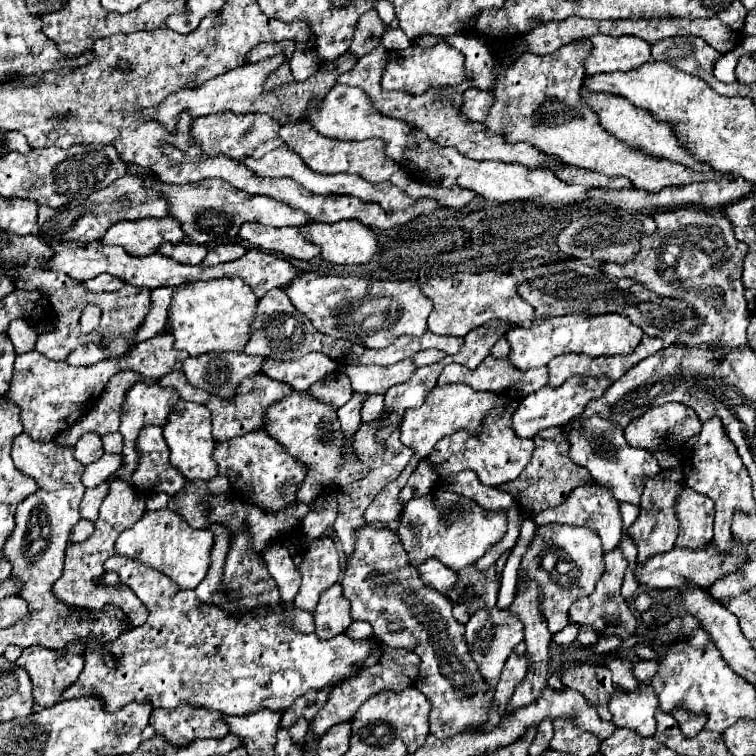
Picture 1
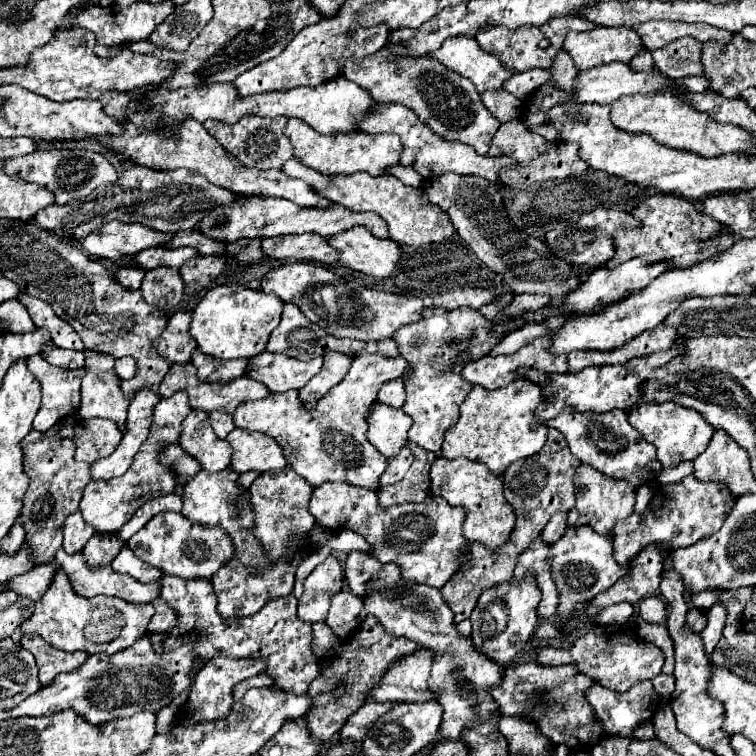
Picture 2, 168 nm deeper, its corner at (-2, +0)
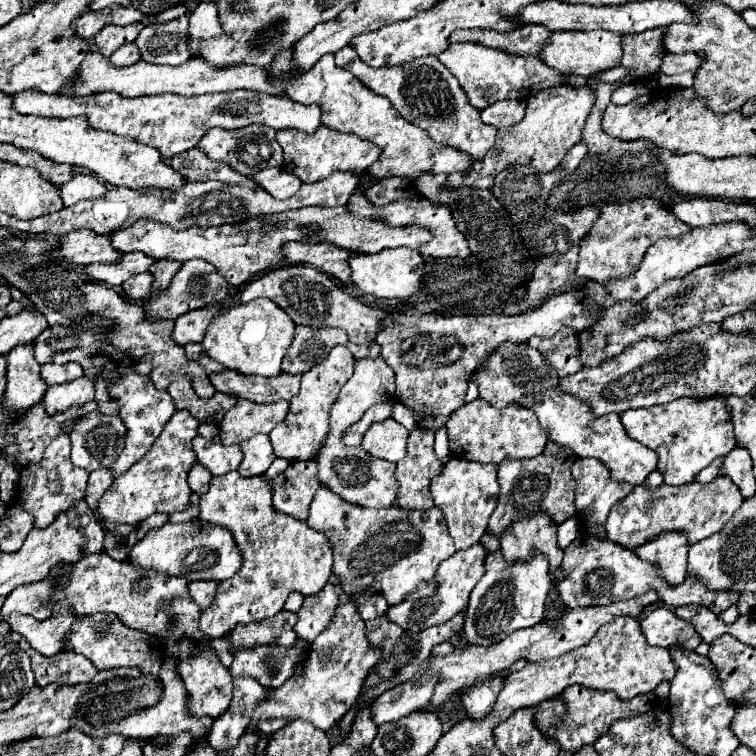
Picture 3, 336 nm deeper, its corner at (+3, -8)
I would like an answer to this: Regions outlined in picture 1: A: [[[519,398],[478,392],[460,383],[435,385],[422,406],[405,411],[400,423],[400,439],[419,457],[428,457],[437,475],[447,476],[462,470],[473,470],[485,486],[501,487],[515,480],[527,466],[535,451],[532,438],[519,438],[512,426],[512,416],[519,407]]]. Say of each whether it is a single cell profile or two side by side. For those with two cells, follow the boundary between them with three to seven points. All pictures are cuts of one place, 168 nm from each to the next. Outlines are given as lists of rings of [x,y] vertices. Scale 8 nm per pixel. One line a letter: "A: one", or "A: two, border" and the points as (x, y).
A: two, border (500, 396), (484, 414), (476, 433), (459, 430), (447, 434), (431, 449), (428, 456)

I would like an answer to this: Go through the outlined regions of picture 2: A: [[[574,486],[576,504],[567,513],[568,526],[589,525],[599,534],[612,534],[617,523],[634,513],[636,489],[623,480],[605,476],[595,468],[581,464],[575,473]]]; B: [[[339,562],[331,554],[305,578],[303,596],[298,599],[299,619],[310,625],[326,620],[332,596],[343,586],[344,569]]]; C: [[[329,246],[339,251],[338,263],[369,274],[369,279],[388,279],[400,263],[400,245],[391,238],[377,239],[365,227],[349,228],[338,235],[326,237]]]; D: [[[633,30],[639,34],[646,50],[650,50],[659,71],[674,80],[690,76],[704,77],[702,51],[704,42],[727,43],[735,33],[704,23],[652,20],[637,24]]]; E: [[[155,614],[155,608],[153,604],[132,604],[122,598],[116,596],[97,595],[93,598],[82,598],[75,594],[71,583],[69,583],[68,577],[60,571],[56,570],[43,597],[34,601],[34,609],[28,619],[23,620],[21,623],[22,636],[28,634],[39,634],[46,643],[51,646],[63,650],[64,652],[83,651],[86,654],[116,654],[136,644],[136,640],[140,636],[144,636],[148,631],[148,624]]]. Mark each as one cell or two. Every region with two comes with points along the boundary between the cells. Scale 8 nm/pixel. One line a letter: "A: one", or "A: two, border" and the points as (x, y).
A: one
B: one
C: one
D: two, border (702, 43), (695, 36), (682, 35), (669, 41), (664, 46), (651, 51)
E: one

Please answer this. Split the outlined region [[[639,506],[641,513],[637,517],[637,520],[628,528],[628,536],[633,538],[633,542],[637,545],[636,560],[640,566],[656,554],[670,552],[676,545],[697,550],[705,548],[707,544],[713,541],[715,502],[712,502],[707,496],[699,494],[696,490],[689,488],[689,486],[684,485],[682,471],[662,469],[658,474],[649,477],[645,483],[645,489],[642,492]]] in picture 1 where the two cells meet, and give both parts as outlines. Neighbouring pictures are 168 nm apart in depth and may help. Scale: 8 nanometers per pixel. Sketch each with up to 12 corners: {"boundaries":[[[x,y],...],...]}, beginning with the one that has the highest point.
{"boundaries":[[[682,471],[649,477],[628,536],[637,564],[676,546]],[[684,485],[678,547],[712,543],[715,502]]]}

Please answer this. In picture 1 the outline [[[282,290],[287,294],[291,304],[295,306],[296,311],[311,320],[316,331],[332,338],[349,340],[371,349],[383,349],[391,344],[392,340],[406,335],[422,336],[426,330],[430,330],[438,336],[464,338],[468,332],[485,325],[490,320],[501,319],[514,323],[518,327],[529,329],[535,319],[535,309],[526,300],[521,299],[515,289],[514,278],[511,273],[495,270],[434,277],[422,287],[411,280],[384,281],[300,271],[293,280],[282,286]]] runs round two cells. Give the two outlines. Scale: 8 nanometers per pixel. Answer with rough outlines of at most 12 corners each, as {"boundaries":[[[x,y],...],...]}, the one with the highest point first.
{"boundaries":[[[510,272],[434,277],[428,330],[464,338],[498,319],[529,329],[535,309]],[[303,272],[282,286],[316,331],[383,349],[428,330],[411,280]]]}

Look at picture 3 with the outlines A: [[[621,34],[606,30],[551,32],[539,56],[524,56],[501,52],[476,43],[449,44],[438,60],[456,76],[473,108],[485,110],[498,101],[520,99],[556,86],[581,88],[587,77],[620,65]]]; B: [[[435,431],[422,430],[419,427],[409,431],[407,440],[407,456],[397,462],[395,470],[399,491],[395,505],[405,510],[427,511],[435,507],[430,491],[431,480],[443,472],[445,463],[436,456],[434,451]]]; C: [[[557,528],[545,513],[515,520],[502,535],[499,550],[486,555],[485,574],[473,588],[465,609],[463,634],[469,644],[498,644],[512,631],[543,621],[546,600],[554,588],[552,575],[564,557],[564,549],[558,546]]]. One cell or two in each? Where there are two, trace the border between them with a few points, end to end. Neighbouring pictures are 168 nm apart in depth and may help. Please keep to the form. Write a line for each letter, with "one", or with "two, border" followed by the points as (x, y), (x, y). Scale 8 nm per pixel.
A: two, border (539, 56), (545, 63), (557, 70), (565, 73), (580, 74), (586, 77)
B: one
C: two, border (499, 549), (509, 560), (527, 559), (538, 550), (547, 558), (548, 572), (551, 575)

